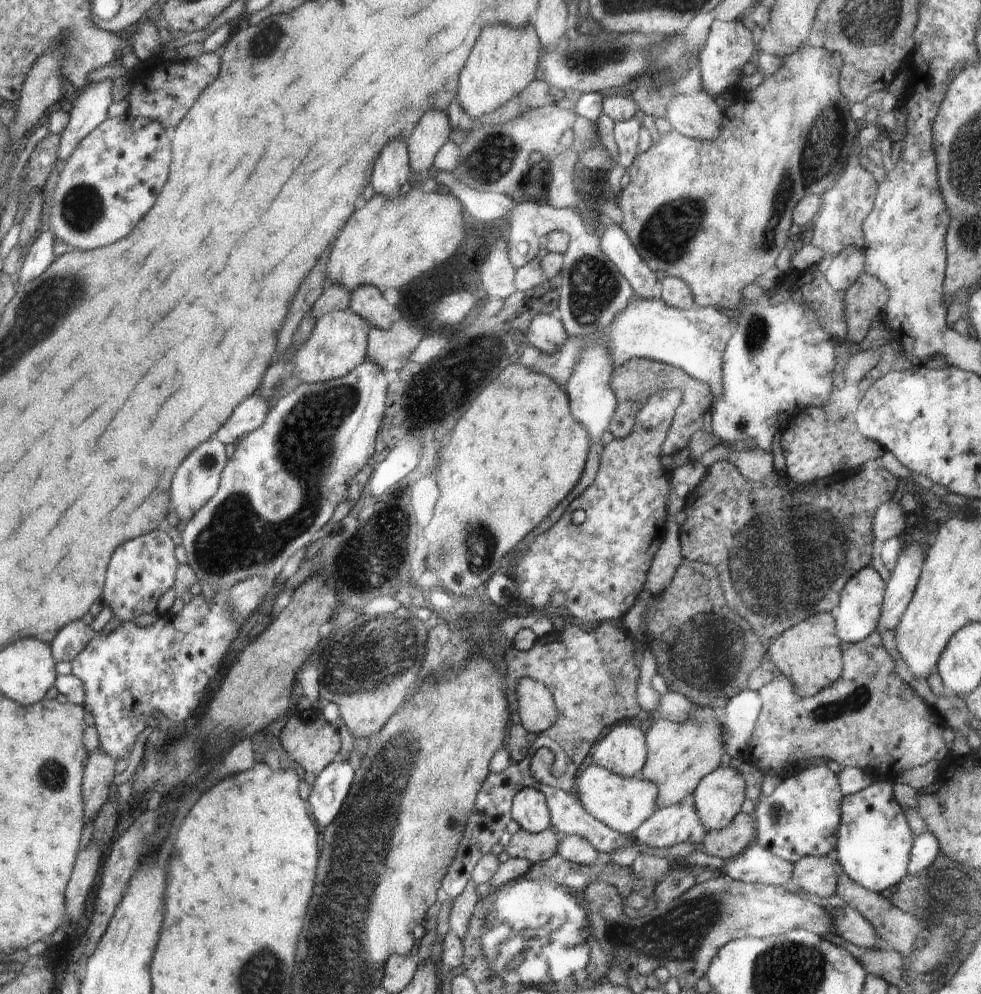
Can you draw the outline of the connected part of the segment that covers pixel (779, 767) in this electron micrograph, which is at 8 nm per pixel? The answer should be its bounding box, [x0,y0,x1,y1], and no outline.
[746,632,951,782]

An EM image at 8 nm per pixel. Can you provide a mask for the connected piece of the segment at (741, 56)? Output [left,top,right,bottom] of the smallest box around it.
[700,19,754,95]

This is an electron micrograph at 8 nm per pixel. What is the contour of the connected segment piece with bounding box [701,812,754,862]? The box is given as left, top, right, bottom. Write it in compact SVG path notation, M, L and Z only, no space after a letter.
M740 812L730 826L722 830L710 830L703 837L703 852L714 858L722 859L738 856L754 838L754 820L750 815Z

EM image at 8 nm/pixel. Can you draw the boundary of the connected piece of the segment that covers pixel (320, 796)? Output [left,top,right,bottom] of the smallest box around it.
[308,759,355,828]

